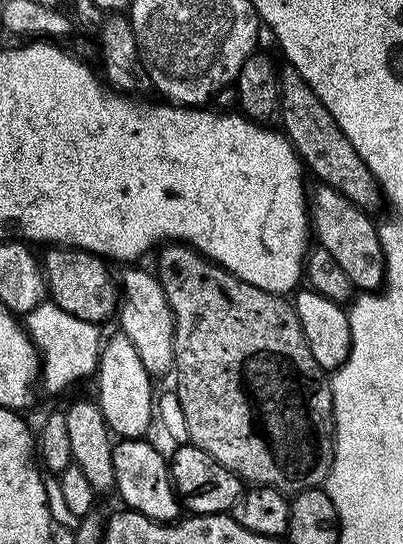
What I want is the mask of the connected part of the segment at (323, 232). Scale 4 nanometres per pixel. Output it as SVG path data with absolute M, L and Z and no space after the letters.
M327 186L317 189L310 196L310 228L315 243L330 252L334 262L351 278L357 289L375 289L384 279L384 251L380 245L377 225L372 225L372 220L368 217L371 215L365 209L352 204L350 198L346 198L338 190Z

